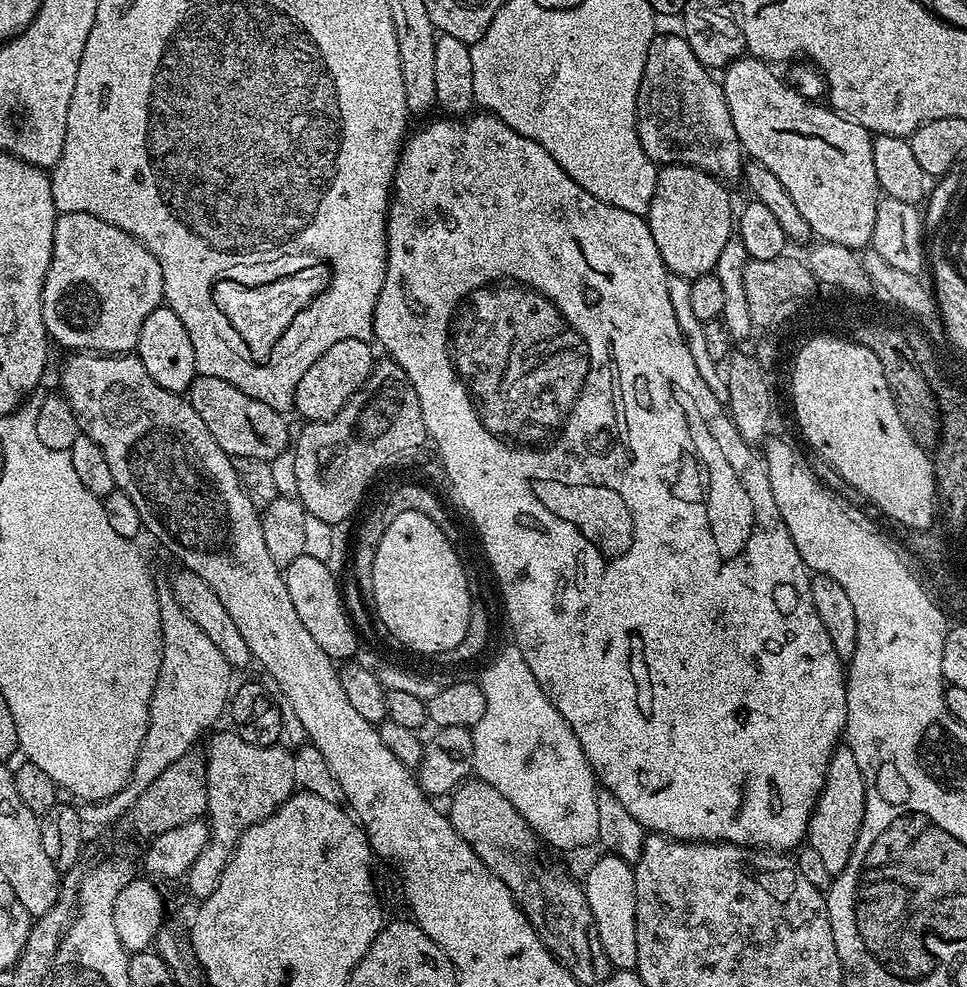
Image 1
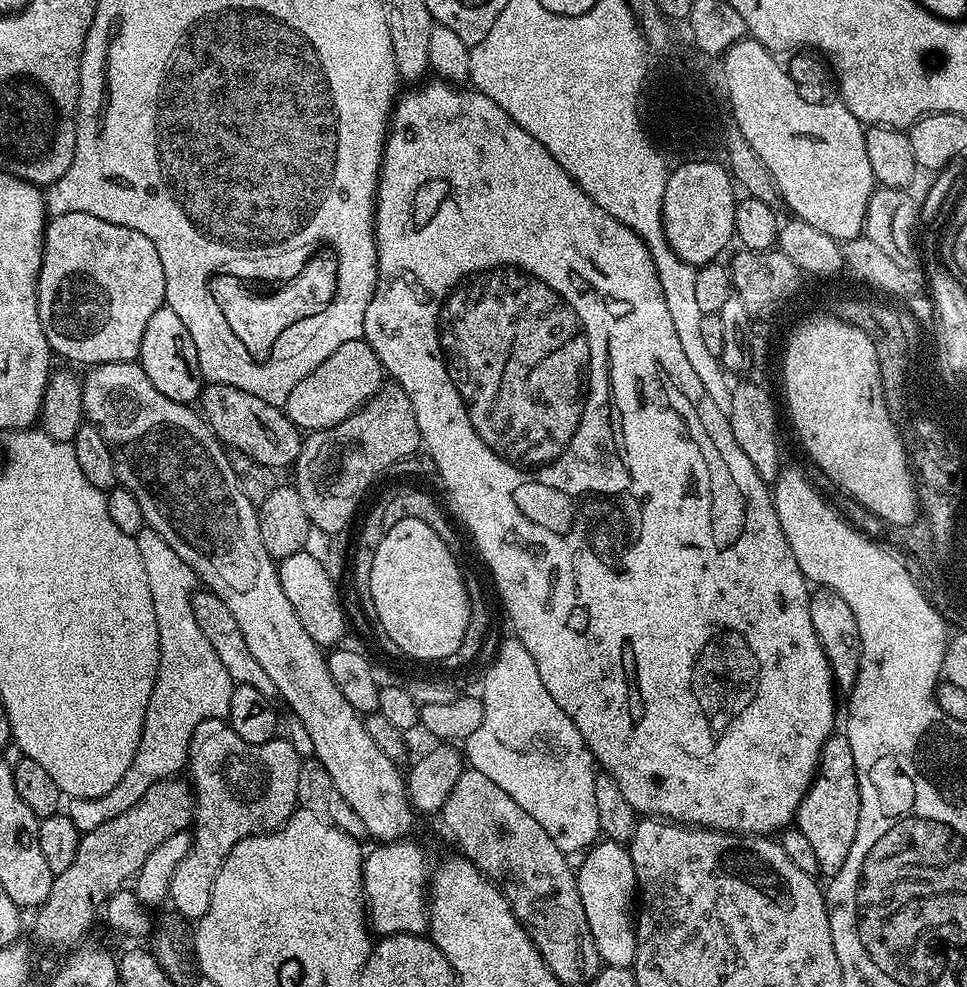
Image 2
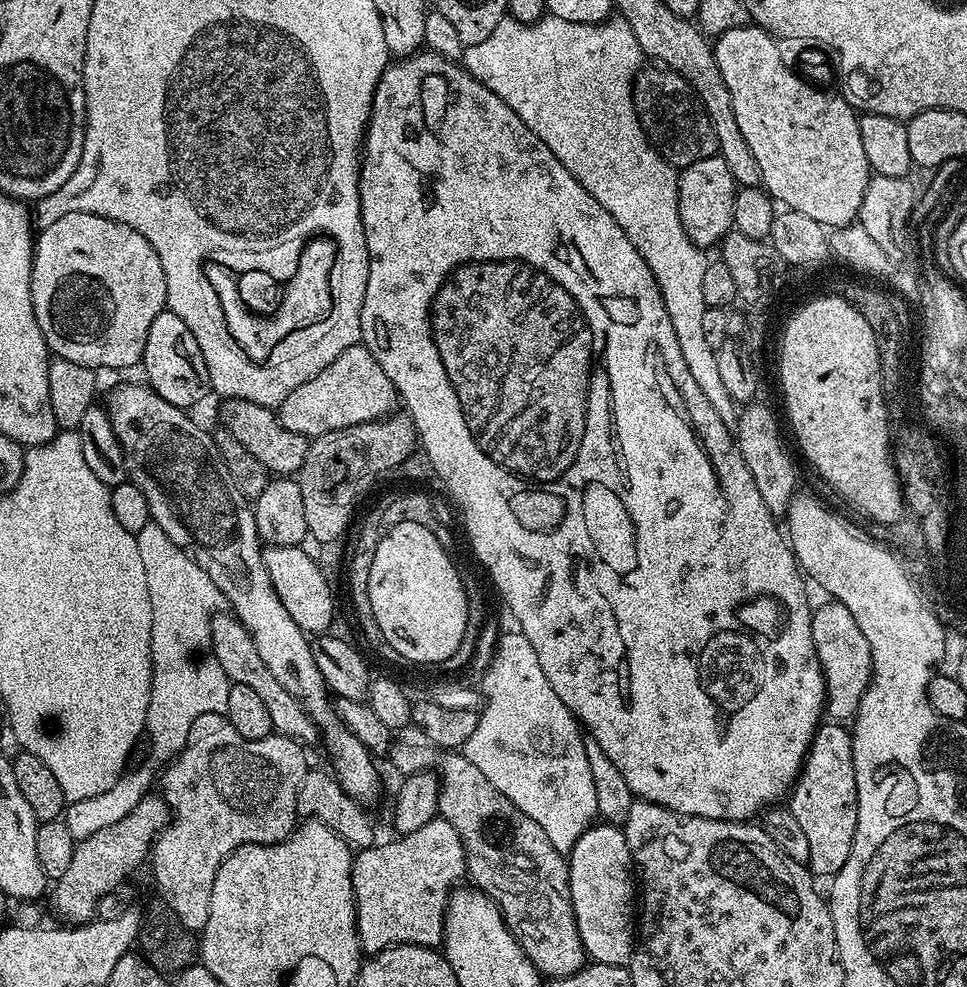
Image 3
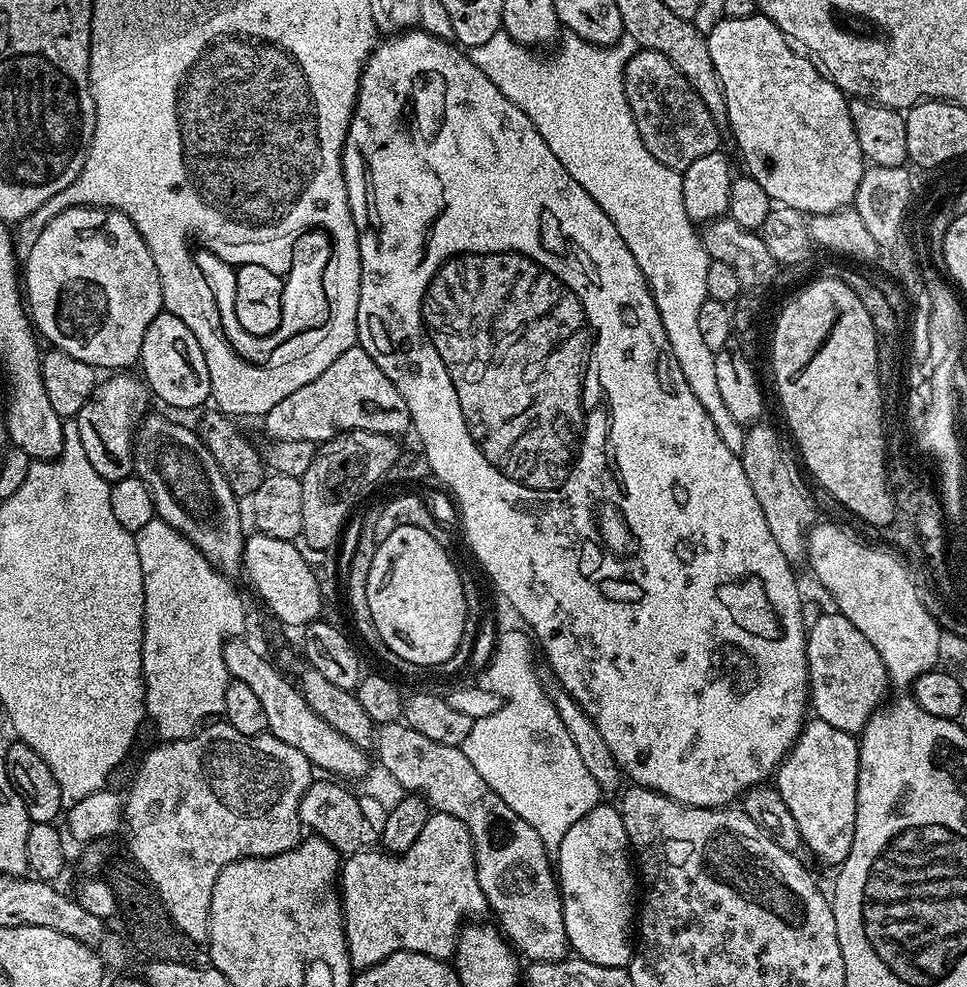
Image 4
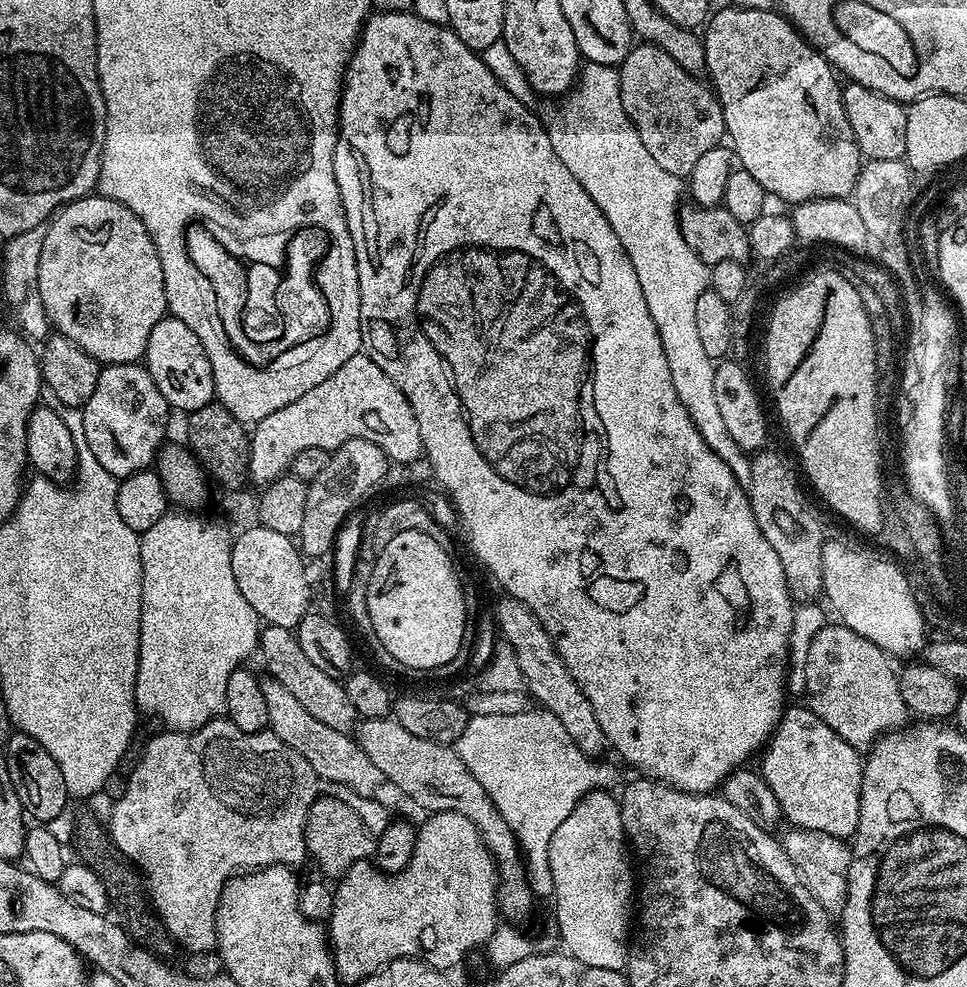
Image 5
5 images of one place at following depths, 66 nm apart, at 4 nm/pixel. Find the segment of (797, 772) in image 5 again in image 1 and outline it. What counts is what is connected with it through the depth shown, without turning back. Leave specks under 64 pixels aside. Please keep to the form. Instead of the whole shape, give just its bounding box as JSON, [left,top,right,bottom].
[806,746,866,877]

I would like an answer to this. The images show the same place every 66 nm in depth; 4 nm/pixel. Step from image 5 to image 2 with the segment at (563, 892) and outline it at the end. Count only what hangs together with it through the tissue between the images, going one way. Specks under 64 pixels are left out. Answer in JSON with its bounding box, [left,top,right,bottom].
[575,838,638,968]

